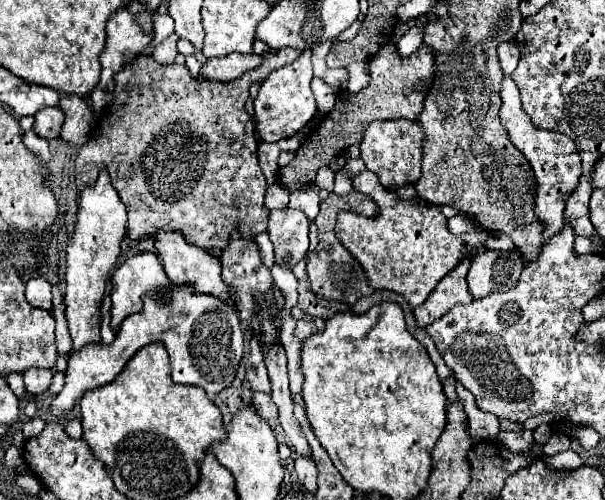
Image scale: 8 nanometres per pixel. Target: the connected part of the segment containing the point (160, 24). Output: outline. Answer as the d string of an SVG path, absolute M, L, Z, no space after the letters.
M158 14L154 18L154 39L152 43L143 51L142 55L152 54L154 47L161 43L165 37L174 32L174 20L170 15Z

